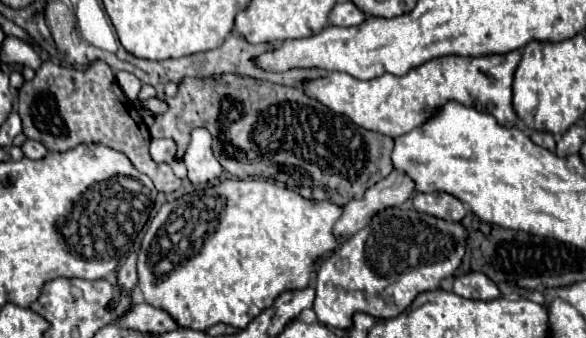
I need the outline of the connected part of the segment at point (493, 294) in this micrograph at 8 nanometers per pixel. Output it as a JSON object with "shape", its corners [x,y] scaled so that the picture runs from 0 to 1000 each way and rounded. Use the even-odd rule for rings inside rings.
{"shape":[[[805,802],[799,814],[785,814],[775,825],[775,843],[771,843],[771,861],[785,879],[795,879],[795,885],[850,885],[853,867],[850,867],[850,849],[846,837],[819,808],[819,802]]]}

